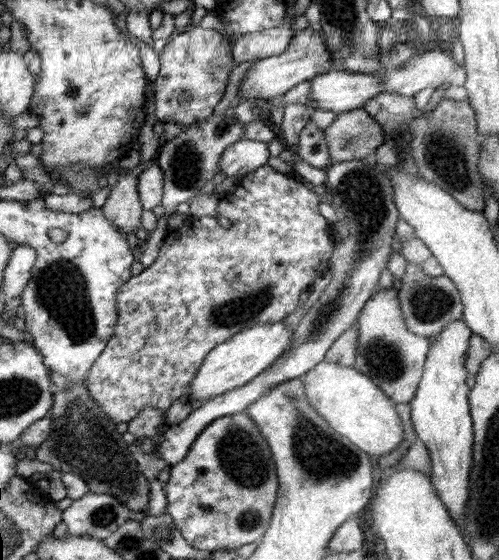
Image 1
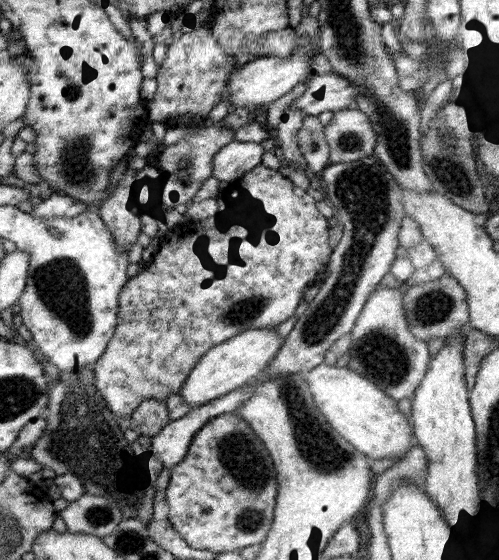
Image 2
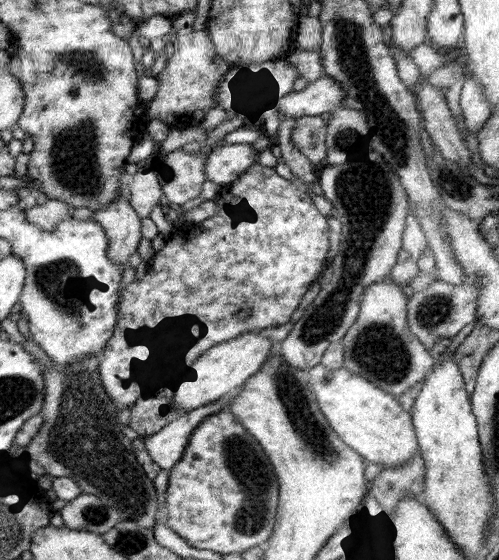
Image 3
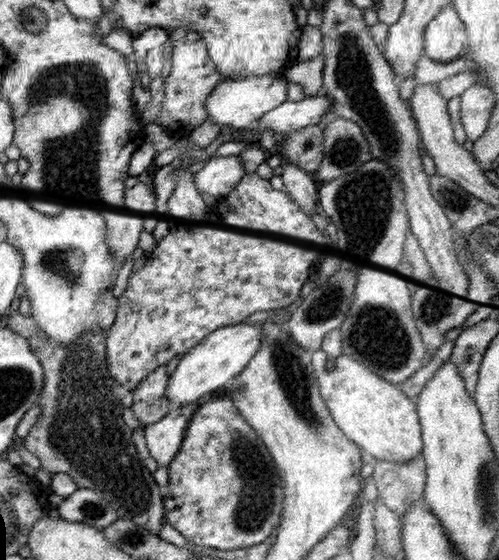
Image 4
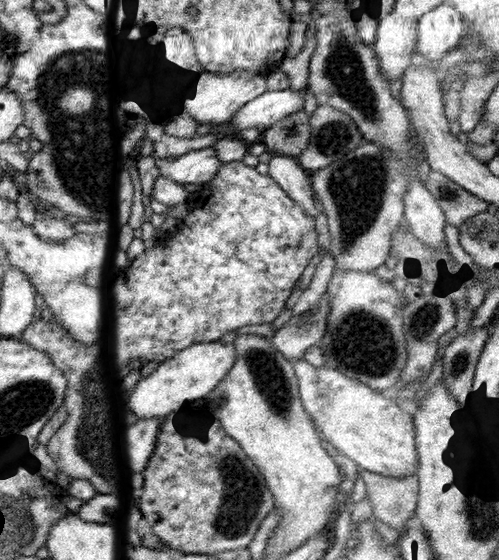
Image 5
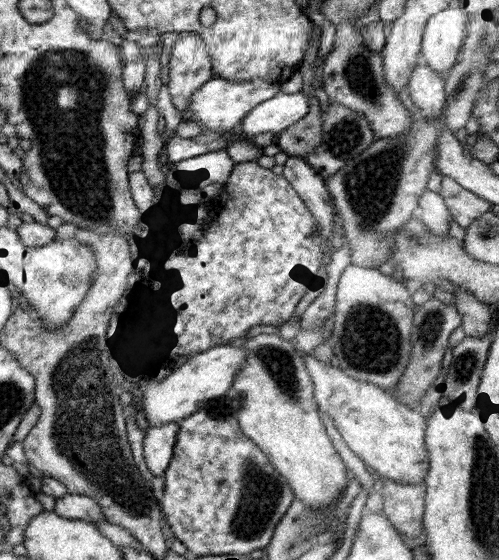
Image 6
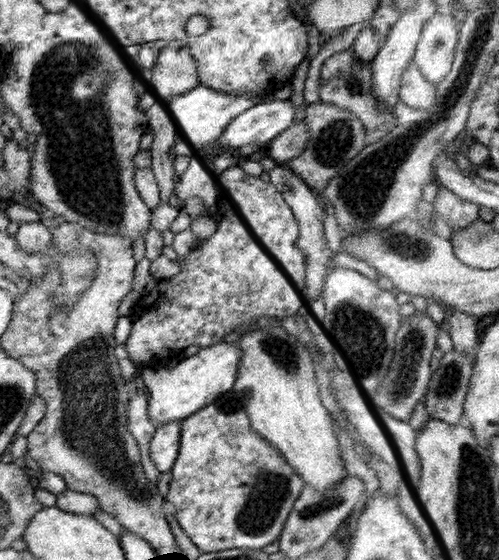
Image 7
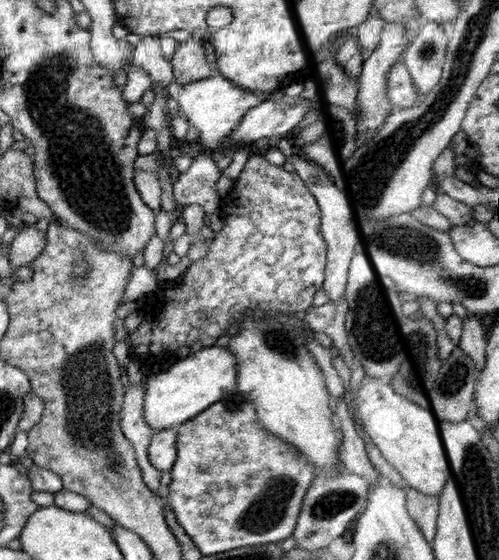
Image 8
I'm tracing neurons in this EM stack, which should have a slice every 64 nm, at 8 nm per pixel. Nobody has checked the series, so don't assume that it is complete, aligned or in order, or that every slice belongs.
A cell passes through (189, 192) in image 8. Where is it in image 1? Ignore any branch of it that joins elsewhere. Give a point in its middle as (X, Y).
(245, 156)

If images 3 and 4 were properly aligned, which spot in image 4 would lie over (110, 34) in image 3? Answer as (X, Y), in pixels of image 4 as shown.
(108, 45)

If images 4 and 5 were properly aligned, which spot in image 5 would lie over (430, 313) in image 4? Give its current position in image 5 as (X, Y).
(421, 321)

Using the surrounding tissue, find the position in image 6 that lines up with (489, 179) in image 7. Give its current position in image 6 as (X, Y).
(495, 175)

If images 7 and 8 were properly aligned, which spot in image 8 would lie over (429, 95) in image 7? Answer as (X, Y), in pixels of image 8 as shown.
(420, 97)

